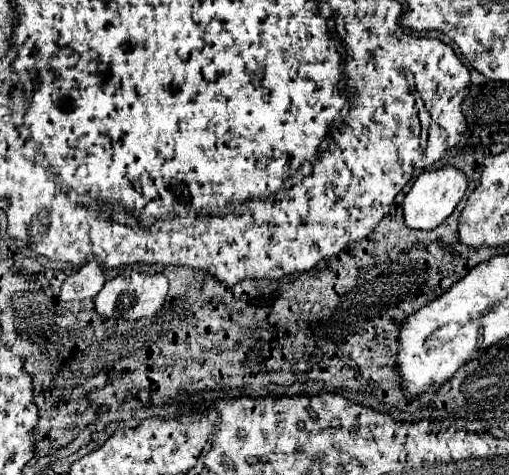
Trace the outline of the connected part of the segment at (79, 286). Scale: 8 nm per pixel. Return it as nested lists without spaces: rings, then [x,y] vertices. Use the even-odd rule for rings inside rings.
[[[87,262],[79,272],[71,274],[61,286],[61,300],[85,300],[93,298],[105,284],[101,266],[97,262]]]

